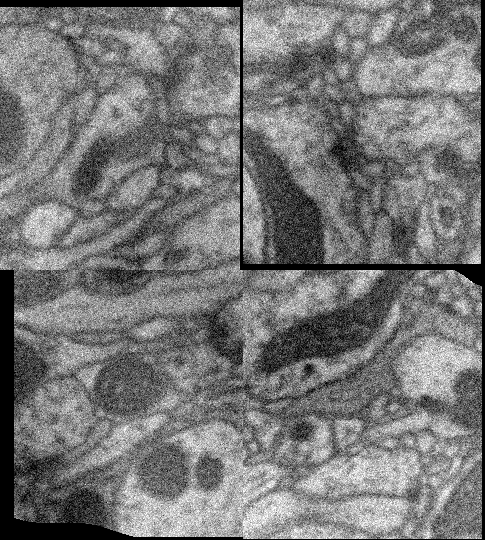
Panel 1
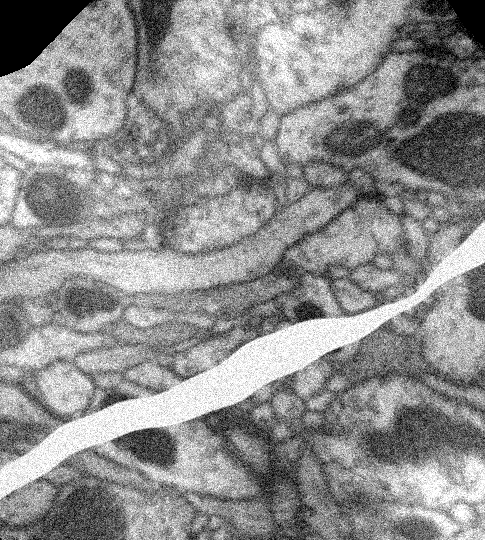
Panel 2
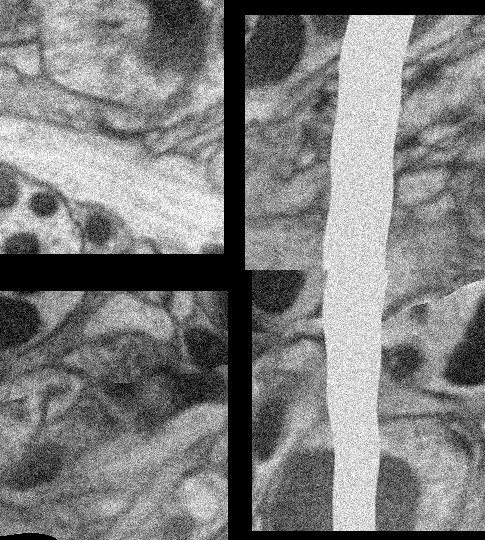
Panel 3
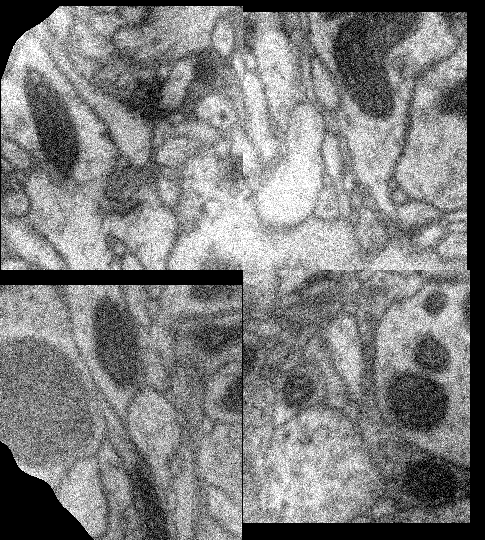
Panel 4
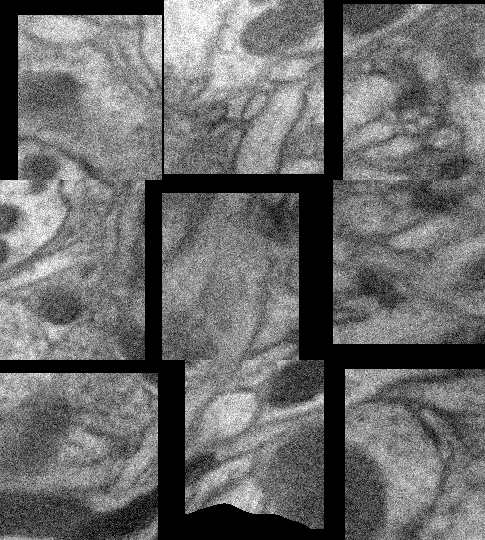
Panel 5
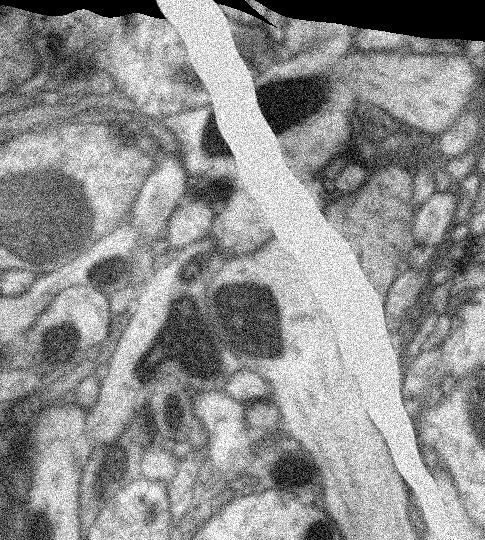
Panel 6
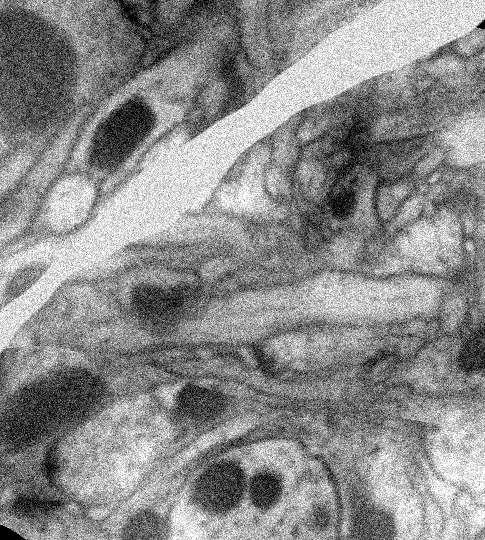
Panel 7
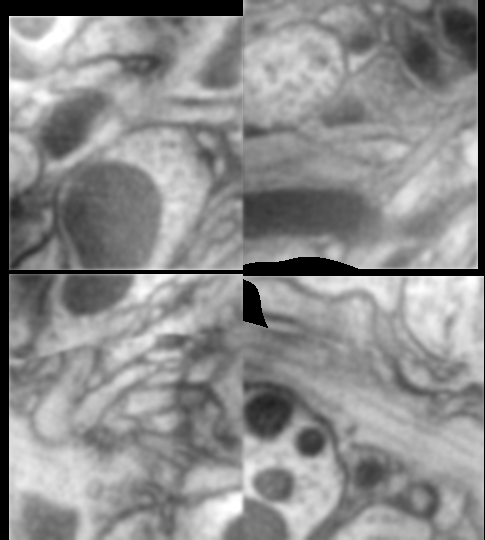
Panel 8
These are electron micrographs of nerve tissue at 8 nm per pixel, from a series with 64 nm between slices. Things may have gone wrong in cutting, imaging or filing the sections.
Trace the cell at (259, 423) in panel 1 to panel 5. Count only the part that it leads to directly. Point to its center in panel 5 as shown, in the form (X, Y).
(371, 214)

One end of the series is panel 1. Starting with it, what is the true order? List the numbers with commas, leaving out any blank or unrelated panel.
1, 2, 7, 5, 4, 8, 3, 6

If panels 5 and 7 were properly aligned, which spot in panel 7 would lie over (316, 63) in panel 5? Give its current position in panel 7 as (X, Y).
(461, 279)

